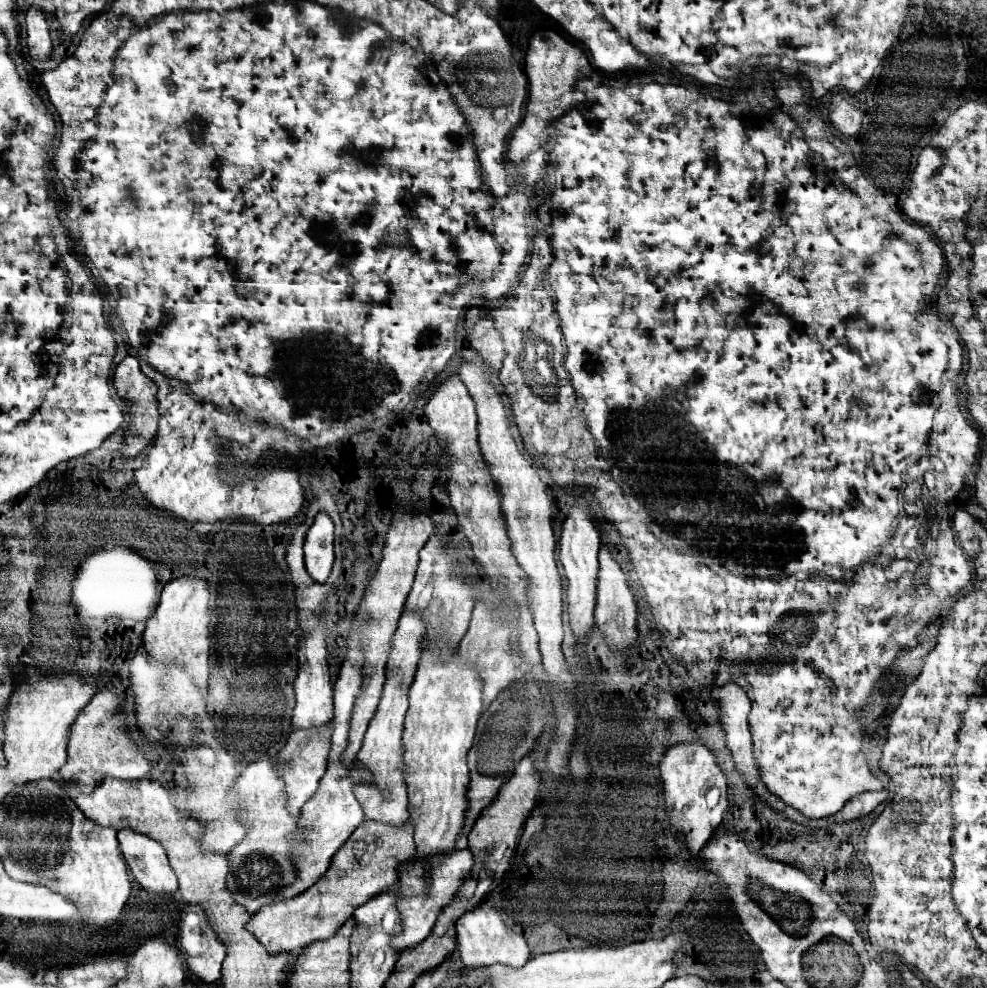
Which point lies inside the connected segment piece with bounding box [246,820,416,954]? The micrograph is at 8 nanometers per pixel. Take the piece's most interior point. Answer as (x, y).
(365, 865)

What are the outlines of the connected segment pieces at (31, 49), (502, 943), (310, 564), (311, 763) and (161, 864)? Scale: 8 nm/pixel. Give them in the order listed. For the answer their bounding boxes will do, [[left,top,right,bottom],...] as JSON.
[[26,8,52,60],[456,904,532,968],[304,514,334,582],[278,726,332,818],[118,830,178,894]]

